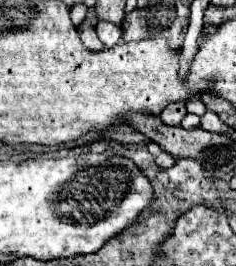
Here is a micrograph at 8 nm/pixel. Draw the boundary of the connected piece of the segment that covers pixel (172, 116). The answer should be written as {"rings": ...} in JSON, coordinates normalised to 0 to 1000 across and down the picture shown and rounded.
{"rings":[[[750,383],[750,391],[716,391],[716,398],[674,429],[674,444],[682,444],[699,466],[716,466],[716,474],[758,474],[784,429],[792,429],[784,391]]]}

